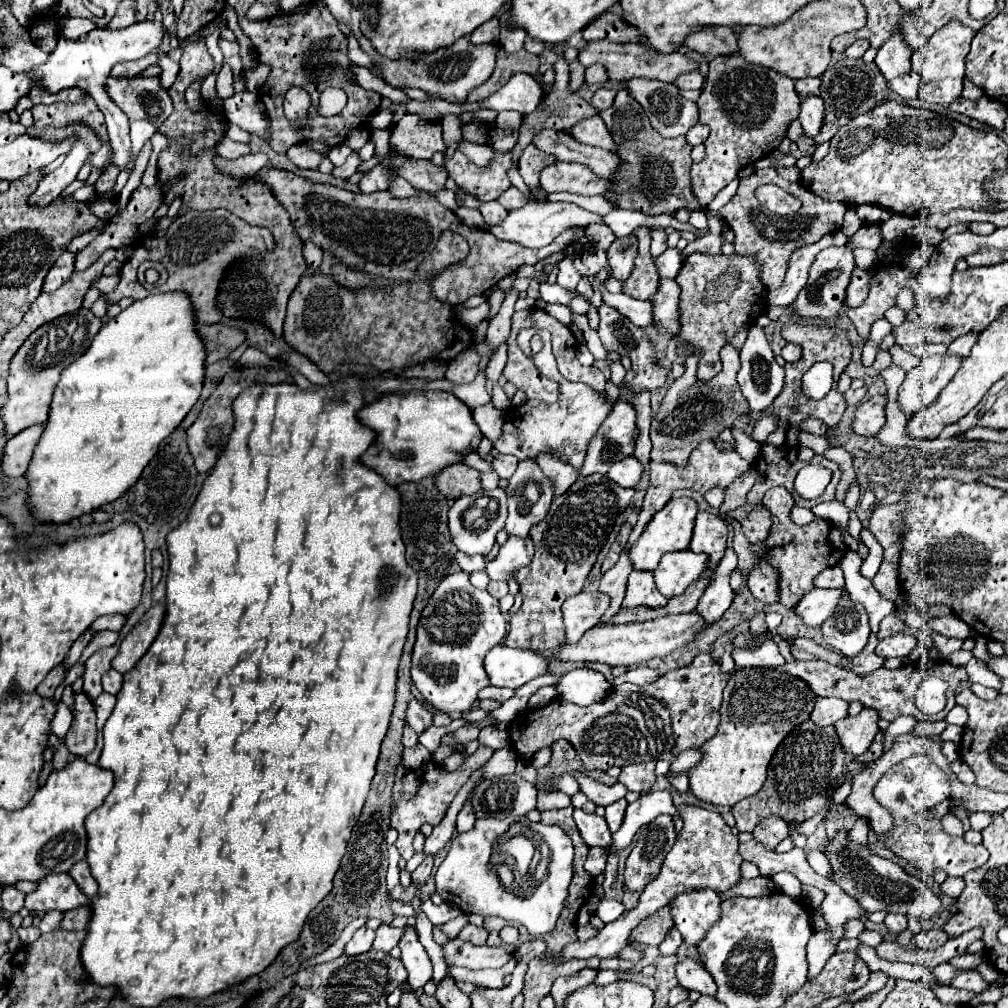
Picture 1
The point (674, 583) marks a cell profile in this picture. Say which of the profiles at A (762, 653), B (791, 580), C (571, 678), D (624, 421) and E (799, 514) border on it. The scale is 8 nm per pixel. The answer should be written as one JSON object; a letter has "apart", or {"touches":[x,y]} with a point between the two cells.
{"A":"apart","B":"apart","C":"apart","D":"apart","E":"apart"}

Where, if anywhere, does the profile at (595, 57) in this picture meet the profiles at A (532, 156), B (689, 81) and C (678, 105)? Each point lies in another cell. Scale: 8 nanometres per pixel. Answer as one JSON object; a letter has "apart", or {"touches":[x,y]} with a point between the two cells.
{"A":"apart","B":{"touches":[684,71]},"C":{"touches":[647,78]}}

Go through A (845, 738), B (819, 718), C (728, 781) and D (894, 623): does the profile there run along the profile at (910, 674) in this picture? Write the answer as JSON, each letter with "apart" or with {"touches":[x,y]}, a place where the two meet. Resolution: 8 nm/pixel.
{"A":{"touches":[872,710]},"B":{"touches":[834,696]},"C":{"touches":[797,678]},"D":"apart"}

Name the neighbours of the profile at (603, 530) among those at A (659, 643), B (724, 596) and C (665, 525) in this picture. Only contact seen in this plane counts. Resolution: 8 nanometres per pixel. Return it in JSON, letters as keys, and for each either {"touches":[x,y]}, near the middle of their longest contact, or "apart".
{"A":{"touches":[557,647]},"B":"apart","C":"apart"}

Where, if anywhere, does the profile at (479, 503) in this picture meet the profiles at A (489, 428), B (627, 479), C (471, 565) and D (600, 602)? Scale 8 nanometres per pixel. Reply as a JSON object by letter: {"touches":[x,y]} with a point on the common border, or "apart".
{"A":"apart","B":"apart","C":{"touches":[472,554]},"D":"apart"}

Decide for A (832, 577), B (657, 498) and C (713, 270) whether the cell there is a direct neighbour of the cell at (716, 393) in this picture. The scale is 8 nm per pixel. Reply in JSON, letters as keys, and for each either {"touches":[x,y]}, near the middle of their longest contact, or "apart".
{"A":"apart","B":{"touches":[686,460]},"C":{"touches":[696,370]}}

